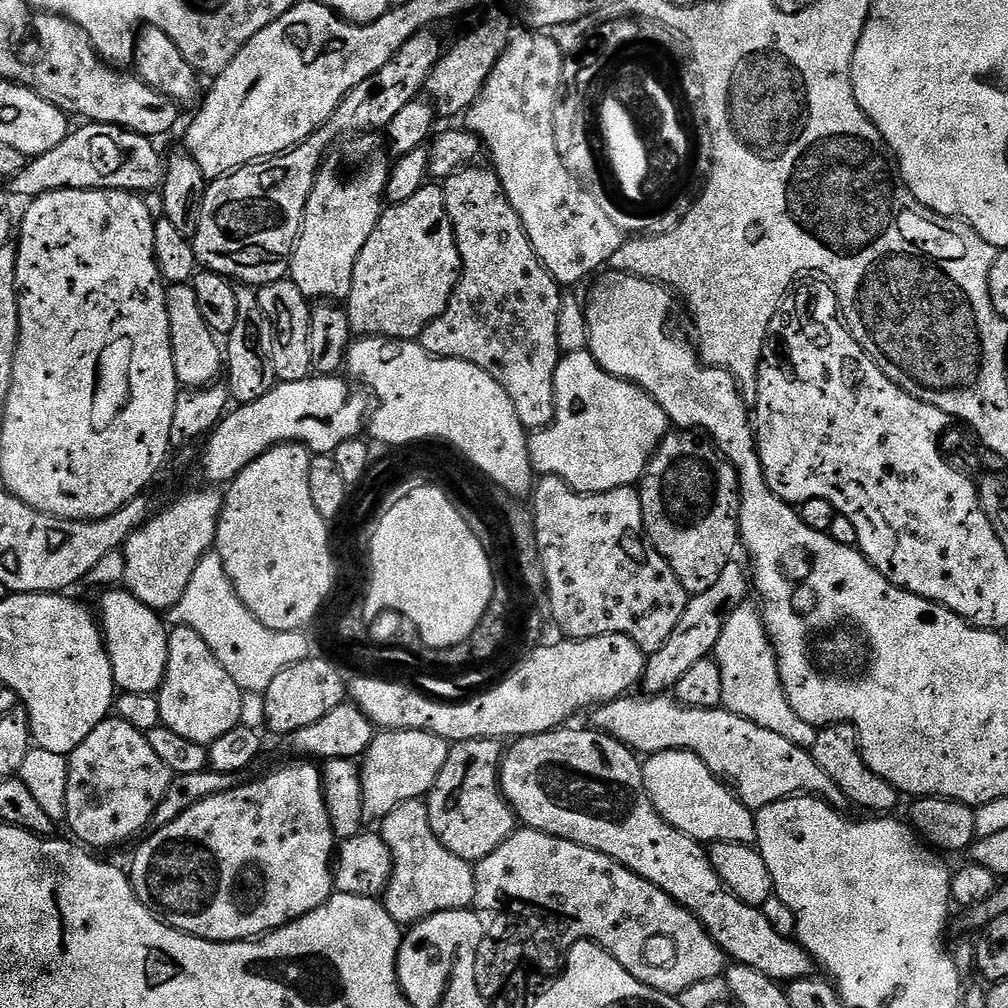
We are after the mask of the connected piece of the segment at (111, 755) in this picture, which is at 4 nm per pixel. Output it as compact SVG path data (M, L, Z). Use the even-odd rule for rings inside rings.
M119 718L104 720L92 731L90 738L86 738L86 742L82 742L82 746L75 748L68 757L66 824L72 827L71 835L81 845L92 850L126 843L131 836L138 835L144 827L147 829L151 825L152 815L158 810L162 798L166 798L166 790L172 784L173 775L166 762L154 754L154 746L150 746L145 733L134 730L130 722L122 722Z

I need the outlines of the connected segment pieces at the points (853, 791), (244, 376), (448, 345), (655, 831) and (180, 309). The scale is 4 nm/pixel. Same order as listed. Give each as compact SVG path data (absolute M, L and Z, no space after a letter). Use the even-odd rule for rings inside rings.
M830 724L821 727L814 738L814 746L810 750L814 762L826 770L826 775L833 780L834 786L842 790L845 801L849 805L857 804L865 808L868 814L892 814L902 801L901 793L897 792L886 778L878 778L860 753L860 737L856 735L856 727L852 724Z
M236 284L238 298L238 318L234 321L234 330L226 337L226 383L228 395L237 405L249 404L278 383L274 374L274 358L269 345L272 343L272 331L266 314L260 309L260 297L255 287Z
M469 166L462 169L461 172L455 172L449 180L443 181L446 214L452 223L454 238L460 255L460 281L456 284L456 289L446 306L446 310L438 318L434 318L434 322L430 322L426 326L426 330L422 330L418 342L428 351L429 356L439 356L441 360L465 360L482 370L486 370L486 374L490 374L490 378L494 378L494 382L498 382L498 386L502 386L502 390L506 390L506 394L510 394L510 402L514 402L514 410L518 410L518 418L522 422L522 426L526 430L539 430L548 427L556 416L554 374L562 355L558 346L558 318L560 317L562 288L561 285L557 284L556 279L548 273L546 266L542 266L542 262L522 226L518 214L514 210L514 206L510 206L510 198L506 198L502 182L497 178L495 171L488 166L480 167Z
M561 726L537 736L519 737L513 743L516 745L505 751L504 759L500 761L500 790L508 799L508 805L516 813L519 823L525 828L598 850L634 870L634 874L646 878L646 882L658 886L658 890L670 894L670 898L693 912L729 961L750 966L758 970L758 974L766 974L772 980L781 982L811 977L814 969L812 955L795 939L778 934L778 930L766 922L763 911L757 905L742 902L720 881L703 843L679 832L660 816L643 782L641 757L607 732L591 727L572 727Z
M191 283L173 284L166 291L166 310L170 318L170 346L176 379L185 389L207 388L222 372L222 344L206 326Z

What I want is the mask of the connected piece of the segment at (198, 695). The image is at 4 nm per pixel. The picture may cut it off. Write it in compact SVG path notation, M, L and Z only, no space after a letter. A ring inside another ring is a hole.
M176 626L168 633L166 678L158 695L161 725L182 738L190 738L190 742L210 746L222 738L222 734L241 727L245 693L238 682L226 674L226 666L214 658L214 650L206 646L206 638L189 628Z

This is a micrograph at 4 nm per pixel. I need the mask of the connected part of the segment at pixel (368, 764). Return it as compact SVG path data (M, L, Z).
M380 730L372 737L372 745L362 757L362 818L365 822L379 822L402 802L427 797L429 790L438 782L442 766L446 766L449 741L429 732L418 730Z

